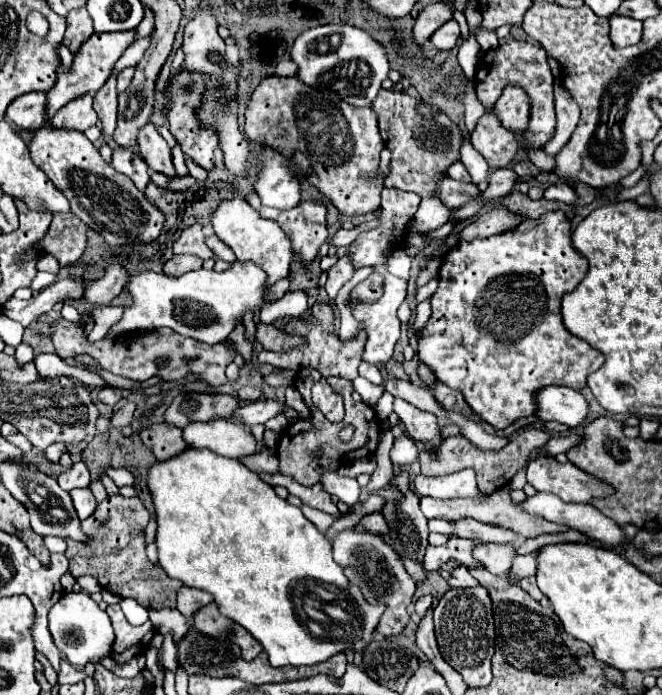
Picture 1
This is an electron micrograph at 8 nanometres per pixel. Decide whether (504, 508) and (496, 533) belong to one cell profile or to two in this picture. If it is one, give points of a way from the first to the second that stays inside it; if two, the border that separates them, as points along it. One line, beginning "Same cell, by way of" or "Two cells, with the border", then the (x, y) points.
Two cells, with the border (428, 519), (455, 521), (461, 518), (474, 518), (481, 522), (510, 528), (516, 531), (517, 536)

